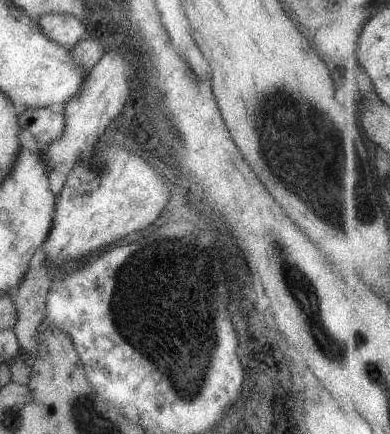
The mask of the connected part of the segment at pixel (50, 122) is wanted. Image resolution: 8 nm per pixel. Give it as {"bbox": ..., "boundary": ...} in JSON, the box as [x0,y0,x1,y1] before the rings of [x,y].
{"bbox":[17,107,65,148],"boundary":[[[61,107],[25,108],[17,118],[20,128],[28,130],[42,148],[57,140],[65,128]]]}

